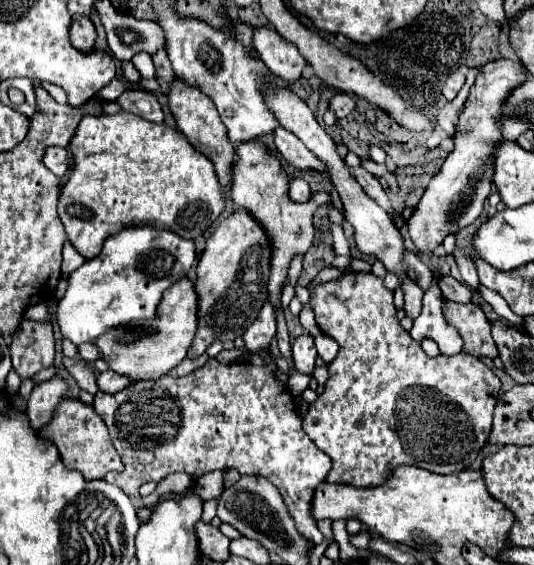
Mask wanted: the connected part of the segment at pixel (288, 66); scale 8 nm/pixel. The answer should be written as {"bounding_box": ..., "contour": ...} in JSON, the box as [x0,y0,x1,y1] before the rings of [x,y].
{"bounding_box":[253,27,307,83],"contour":[[[271,27],[255,29],[253,47],[273,75],[287,79],[287,83],[301,81],[301,77],[303,77],[301,73],[303,73],[307,61],[303,59],[299,49],[295,45],[287,43],[275,29],[271,29]]]}

